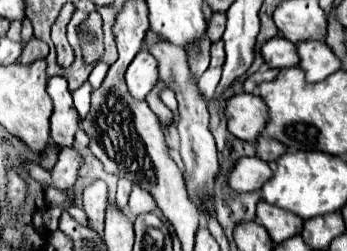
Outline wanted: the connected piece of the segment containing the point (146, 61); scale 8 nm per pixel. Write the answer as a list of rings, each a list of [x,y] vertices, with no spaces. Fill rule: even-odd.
[[[140,50],[126,70],[126,84],[134,98],[144,100],[158,82],[158,62],[148,50]]]

